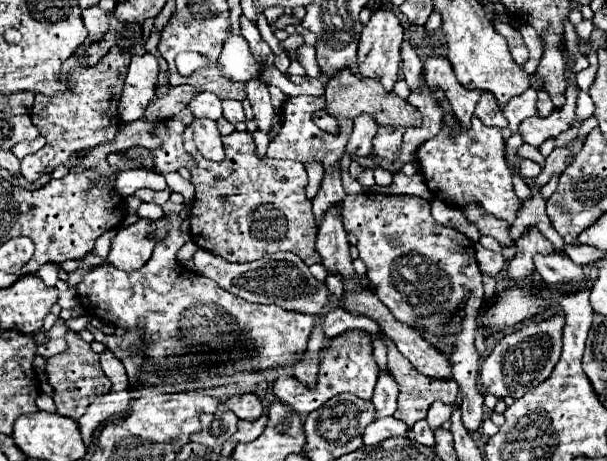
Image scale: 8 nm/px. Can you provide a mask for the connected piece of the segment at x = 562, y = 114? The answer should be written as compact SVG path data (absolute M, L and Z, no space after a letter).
M570 85L565 90L565 107L555 109L545 119L541 119L541 117L525 119L519 127L523 141L533 145L533 147L541 147L543 141L547 141L551 137L559 137L559 133L569 129L569 123L575 119L575 97L577 97L577 93L579 93L579 87Z

